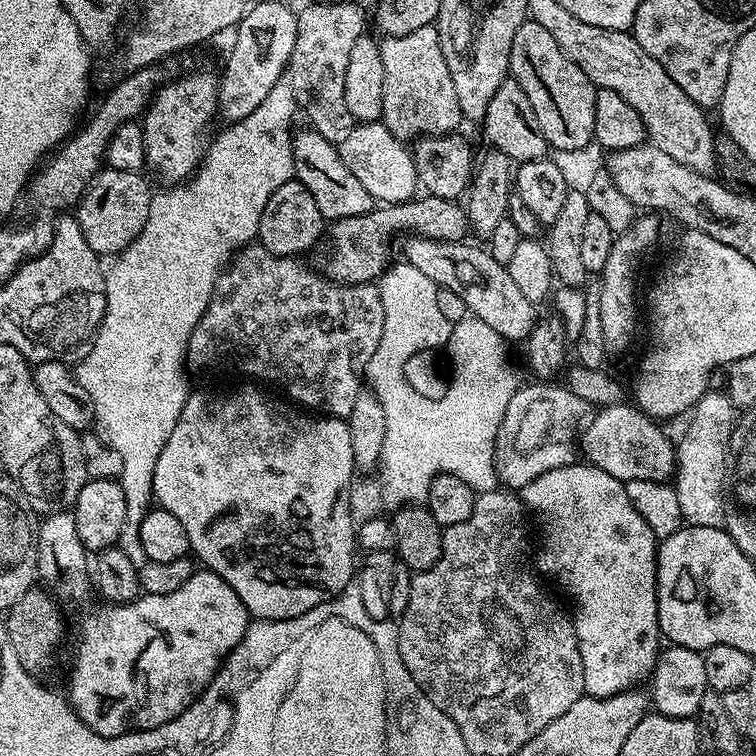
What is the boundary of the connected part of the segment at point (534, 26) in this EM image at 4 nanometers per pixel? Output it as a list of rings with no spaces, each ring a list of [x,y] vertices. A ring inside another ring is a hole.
[[[531,18],[522,22],[518,26],[518,34],[514,34],[514,46],[510,46],[510,62],[508,71],[511,79],[522,86],[522,91],[526,93],[526,98],[530,102],[530,107],[534,109],[534,115],[538,117],[538,127],[546,138],[549,149],[560,152],[576,152],[579,148],[584,148],[594,140],[594,98],[596,97],[597,87],[592,83],[581,68],[570,59],[554,42],[554,37],[548,33],[538,22]]]

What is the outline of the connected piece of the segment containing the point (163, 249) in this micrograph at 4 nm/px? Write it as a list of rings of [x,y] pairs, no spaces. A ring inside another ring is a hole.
[[[287,78],[280,79],[274,86],[274,90],[270,90],[270,94],[266,94],[266,99],[262,102],[262,106],[258,106],[258,110],[254,110],[247,118],[239,120],[237,124],[228,124],[225,127],[225,132],[217,140],[215,137],[211,141],[211,144],[207,147],[204,159],[200,161],[200,167],[196,169],[191,178],[185,180],[179,186],[165,187],[163,190],[160,190],[164,192],[157,191],[153,195],[150,202],[150,218],[146,222],[142,234],[138,234],[136,241],[125,252],[119,253],[109,263],[113,263],[112,265],[107,265],[104,273],[104,297],[106,298],[104,317],[100,323],[99,330],[96,331],[94,342],[90,346],[90,354],[86,354],[86,358],[82,358],[80,363],[75,365],[74,375],[77,382],[82,386],[82,390],[86,390],[86,394],[90,394],[92,414],[98,428],[100,424],[101,429],[99,428],[99,431],[102,433],[103,439],[107,440],[114,450],[118,450],[118,454],[122,458],[122,474],[118,479],[122,486],[122,494],[126,494],[126,522],[124,523],[124,529],[120,535],[118,546],[126,554],[126,558],[130,558],[130,562],[134,562],[138,566],[145,564],[148,560],[146,558],[146,550],[142,550],[142,542],[140,541],[140,523],[142,522],[142,518],[146,518],[149,508],[153,507],[154,504],[154,497],[152,495],[154,466],[158,466],[158,454],[162,454],[162,446],[166,446],[166,438],[170,438],[170,430],[174,430],[174,422],[178,422],[178,414],[182,414],[182,406],[186,406],[190,395],[188,376],[184,373],[188,354],[188,339],[194,330],[194,326],[202,318],[202,314],[212,297],[216,279],[220,277],[228,261],[244,245],[251,244],[257,239],[256,231],[260,225],[262,210],[266,210],[266,202],[270,202],[270,194],[274,194],[274,190],[278,190],[278,186],[290,182],[296,175],[296,171],[294,170],[294,154],[292,153],[292,138],[294,135],[292,119],[295,118],[296,112],[298,116],[296,94],[292,91]]]

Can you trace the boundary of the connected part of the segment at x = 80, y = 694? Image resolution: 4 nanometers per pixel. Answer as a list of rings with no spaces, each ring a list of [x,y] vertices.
[[[207,570],[193,571],[192,576],[185,582],[179,590],[174,590],[174,594],[154,594],[153,596],[147,594],[141,594],[137,600],[131,600],[129,604],[109,604],[107,602],[97,603],[97,608],[92,608],[89,612],[84,612],[80,616],[80,641],[76,644],[76,661],[72,664],[72,673],[68,676],[68,692],[66,691],[66,699],[71,704],[74,711],[80,714],[80,717],[92,730],[103,736],[120,736],[123,732],[130,732],[133,730],[139,730],[142,728],[157,728],[162,726],[166,722],[170,722],[174,718],[178,718],[178,714],[182,714],[185,710],[196,701],[196,697],[201,695],[207,689],[208,684],[215,678],[216,672],[220,669],[220,665],[224,663],[226,657],[232,653],[234,646],[238,646],[238,642],[242,642],[242,634],[246,634],[248,625],[250,623],[250,617],[246,606],[242,606],[242,598],[238,598],[238,594],[234,594],[234,590],[230,590],[230,586],[226,586],[226,582],[218,574]]]

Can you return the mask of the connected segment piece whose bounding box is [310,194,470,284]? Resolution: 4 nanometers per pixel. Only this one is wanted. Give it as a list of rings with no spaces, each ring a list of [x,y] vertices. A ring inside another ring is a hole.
[[[427,194],[402,204],[376,206],[364,216],[335,221],[320,237],[310,260],[321,276],[335,284],[371,284],[390,266],[392,236],[399,232],[435,240],[464,240],[470,232],[468,213],[463,203]]]

